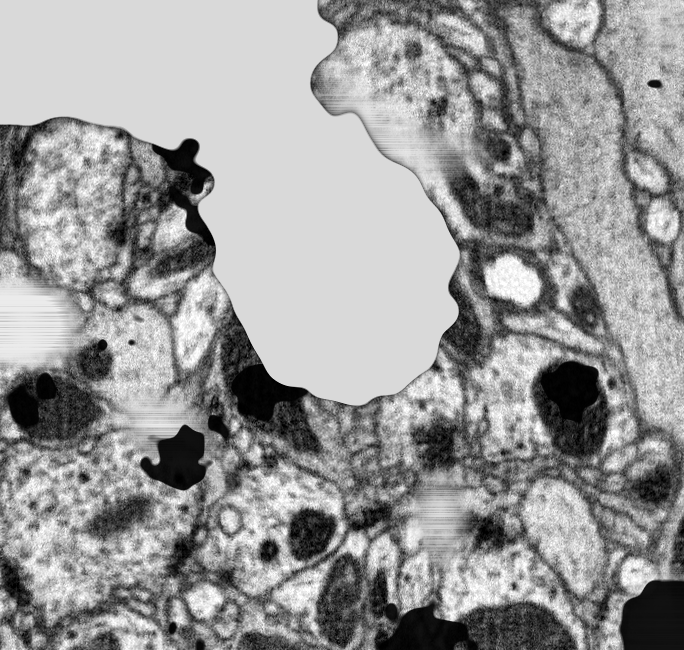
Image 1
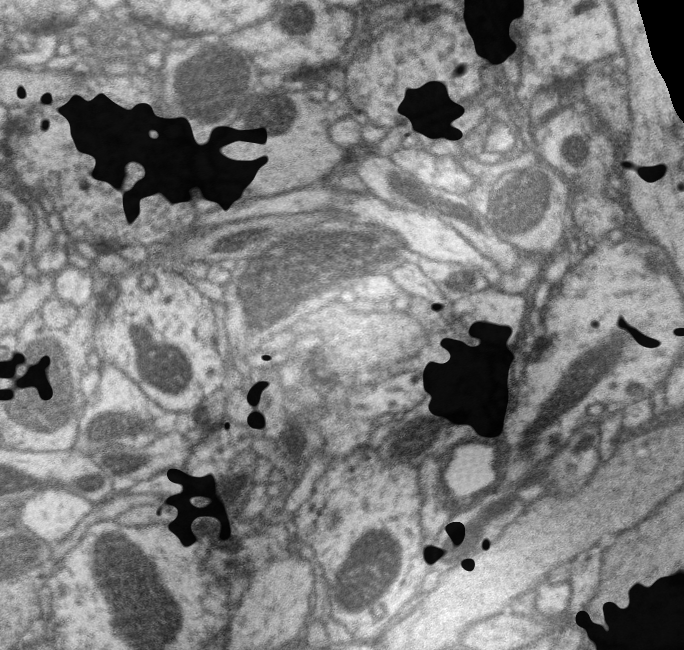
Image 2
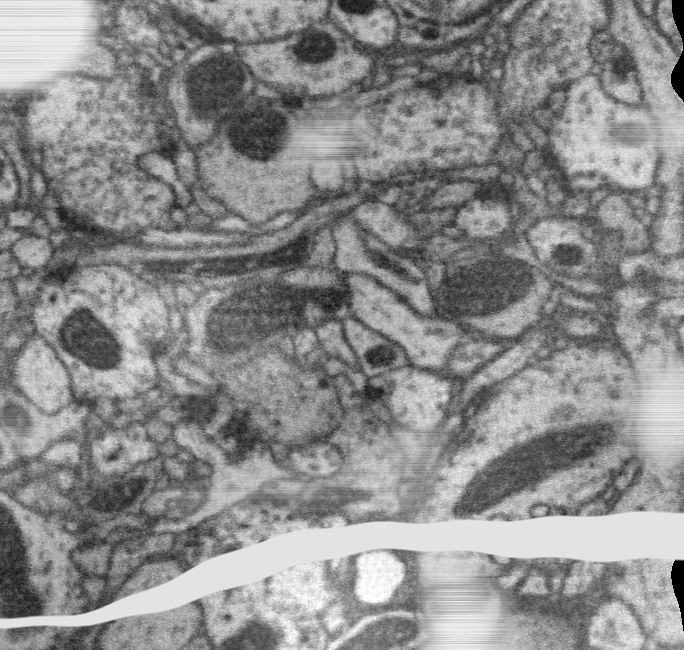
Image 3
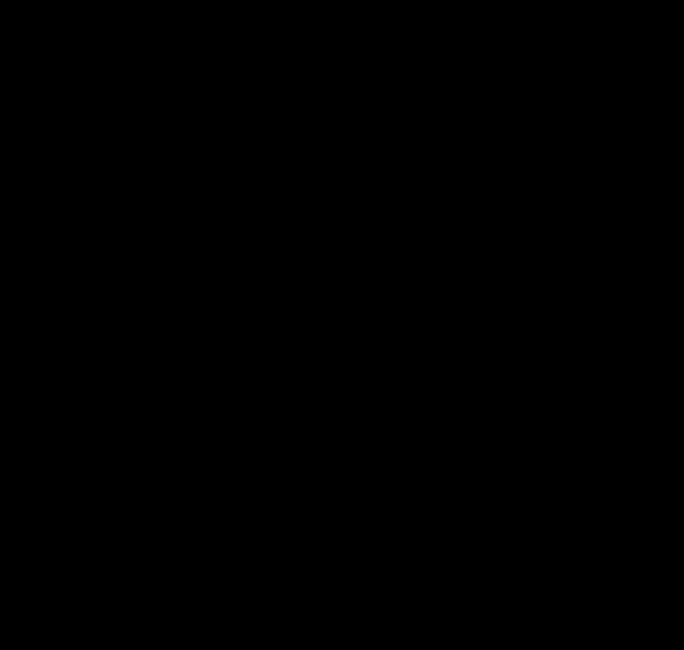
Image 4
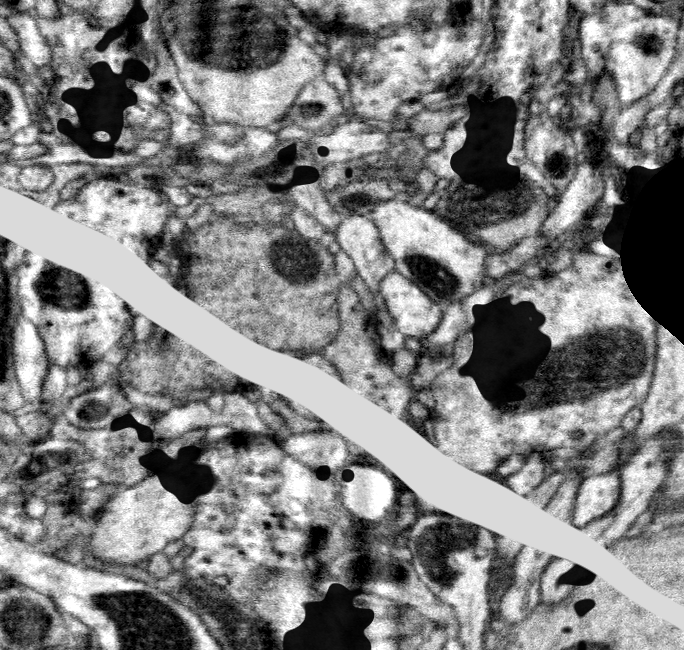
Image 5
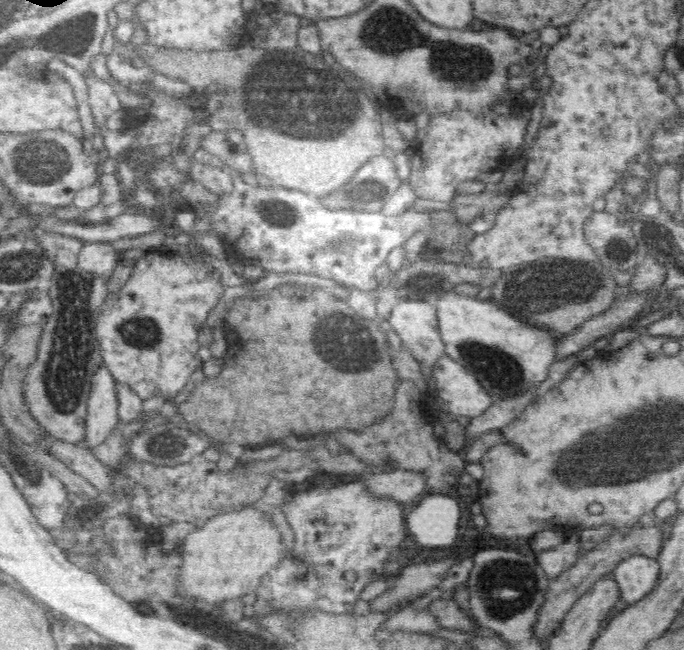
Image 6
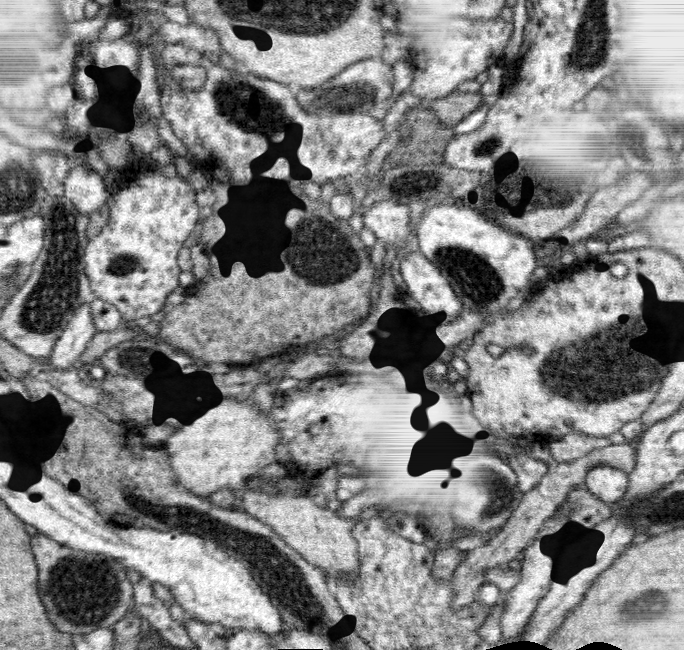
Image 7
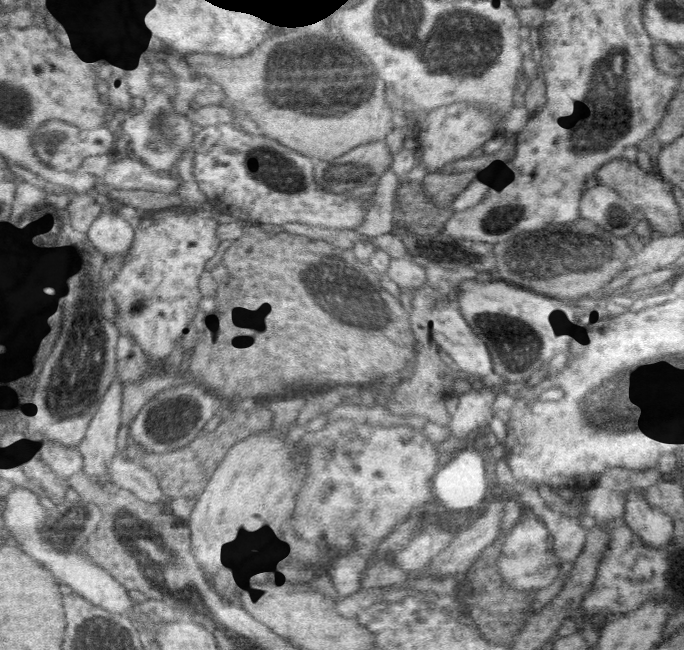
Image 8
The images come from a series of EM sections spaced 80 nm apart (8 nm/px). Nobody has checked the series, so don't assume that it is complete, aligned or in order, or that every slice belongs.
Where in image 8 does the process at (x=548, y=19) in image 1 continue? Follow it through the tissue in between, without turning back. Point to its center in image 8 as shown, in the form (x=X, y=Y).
(x=653, y=528)

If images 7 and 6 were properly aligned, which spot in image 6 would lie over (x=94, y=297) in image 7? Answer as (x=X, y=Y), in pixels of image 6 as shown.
(x=111, y=372)

